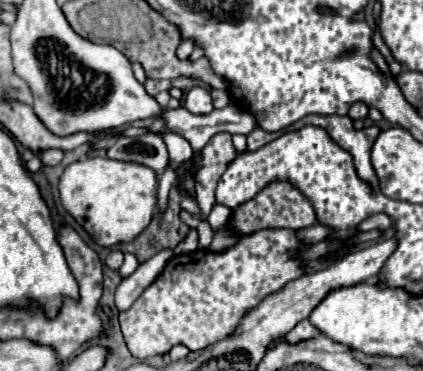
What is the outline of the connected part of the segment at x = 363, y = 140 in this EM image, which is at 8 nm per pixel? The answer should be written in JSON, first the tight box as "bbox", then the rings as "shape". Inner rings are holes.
{"bbox":[286,114,380,192],"shape":[[[308,114],[308,116],[304,116],[302,120],[298,120],[296,124],[292,124],[286,130],[299,130],[302,126],[320,126],[320,128],[326,128],[330,138],[354,156],[354,166],[356,166],[358,176],[362,180],[366,180],[372,186],[372,190],[376,190],[376,192],[380,190],[378,178],[376,178],[374,168],[370,164],[370,150],[372,150],[372,144],[376,142],[376,138],[380,134],[378,126],[356,130],[348,116]]]}

